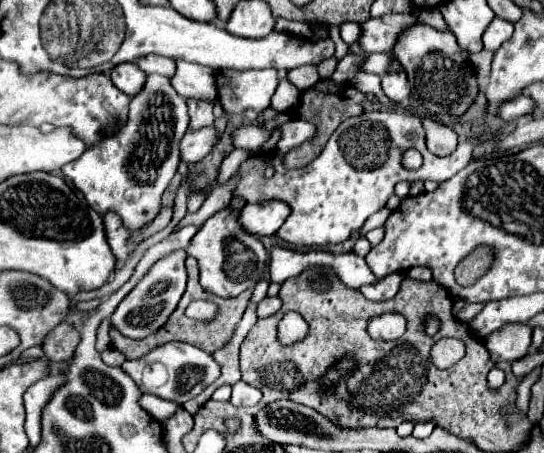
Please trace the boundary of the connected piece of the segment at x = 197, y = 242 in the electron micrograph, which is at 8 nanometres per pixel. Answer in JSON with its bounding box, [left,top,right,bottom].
[187,208,267,298]

